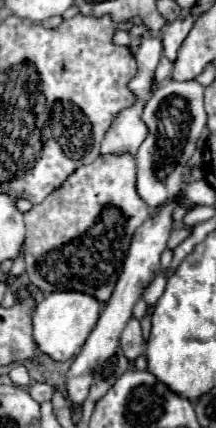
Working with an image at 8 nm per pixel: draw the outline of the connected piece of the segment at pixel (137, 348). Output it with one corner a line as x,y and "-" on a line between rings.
135,316
127,322
125,330
121,332
121,348
123,348
125,356
129,358
129,362
133,362
137,356
141,356
145,352
145,342
141,336
141,324

